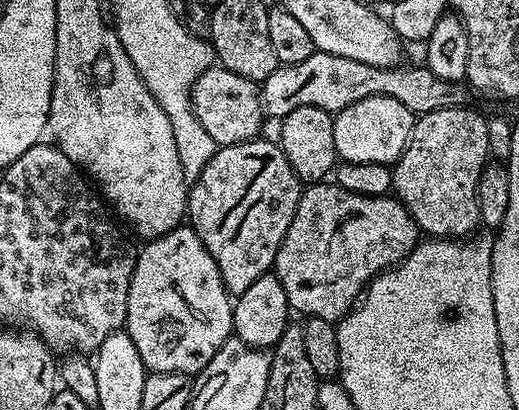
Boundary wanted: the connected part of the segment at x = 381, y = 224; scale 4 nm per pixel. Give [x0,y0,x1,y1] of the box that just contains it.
[274,181,421,325]

